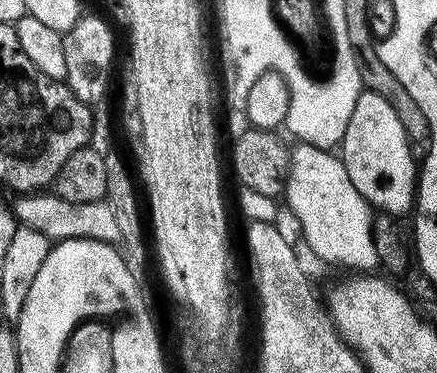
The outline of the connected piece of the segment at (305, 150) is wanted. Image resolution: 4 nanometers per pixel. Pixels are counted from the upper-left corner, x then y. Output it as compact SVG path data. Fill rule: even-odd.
M314 144L293 145L284 204L300 218L305 246L310 247L324 263L355 268L353 271L358 274L370 274L379 267L373 242L371 206L360 190L352 186L344 162L335 153L333 156Z

